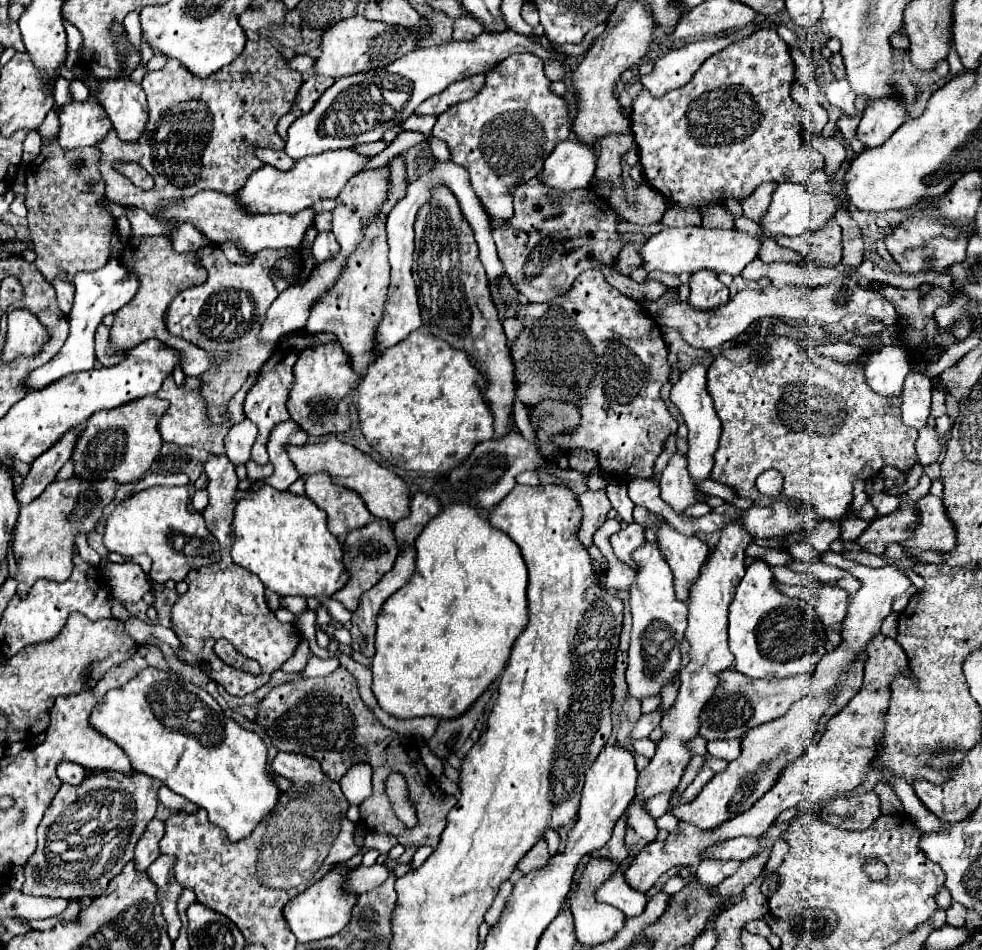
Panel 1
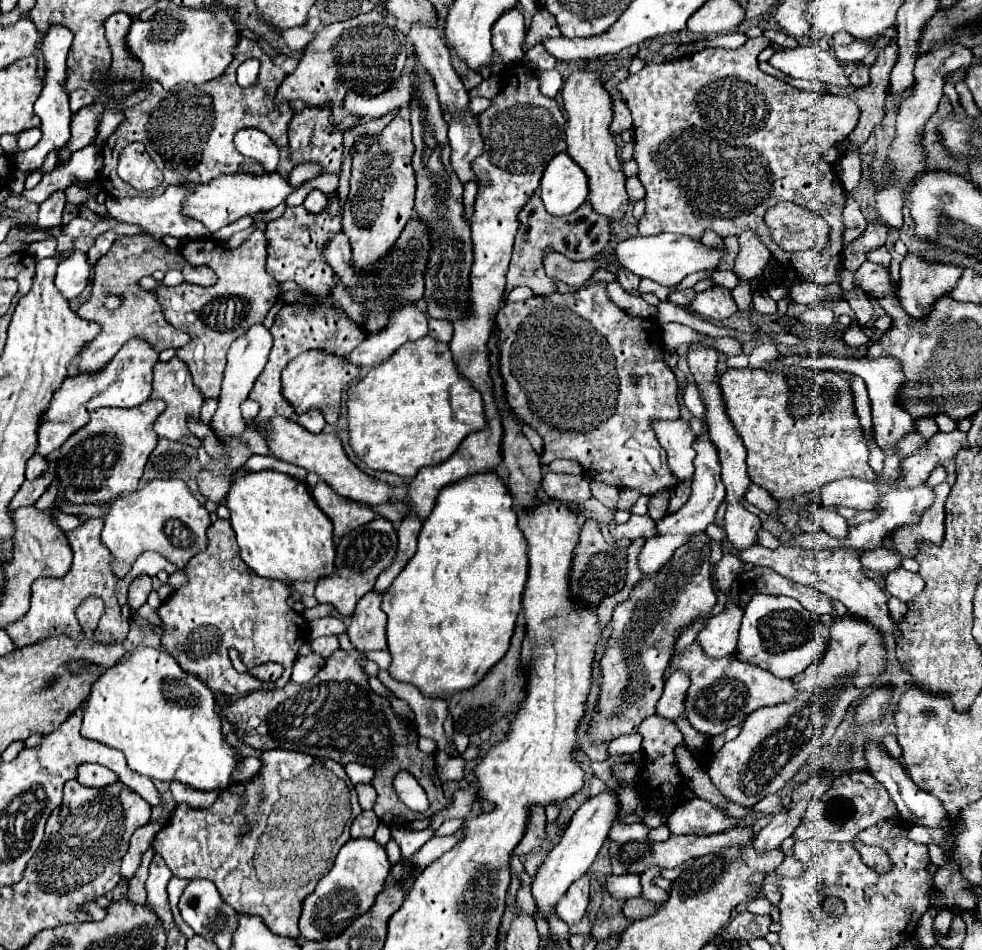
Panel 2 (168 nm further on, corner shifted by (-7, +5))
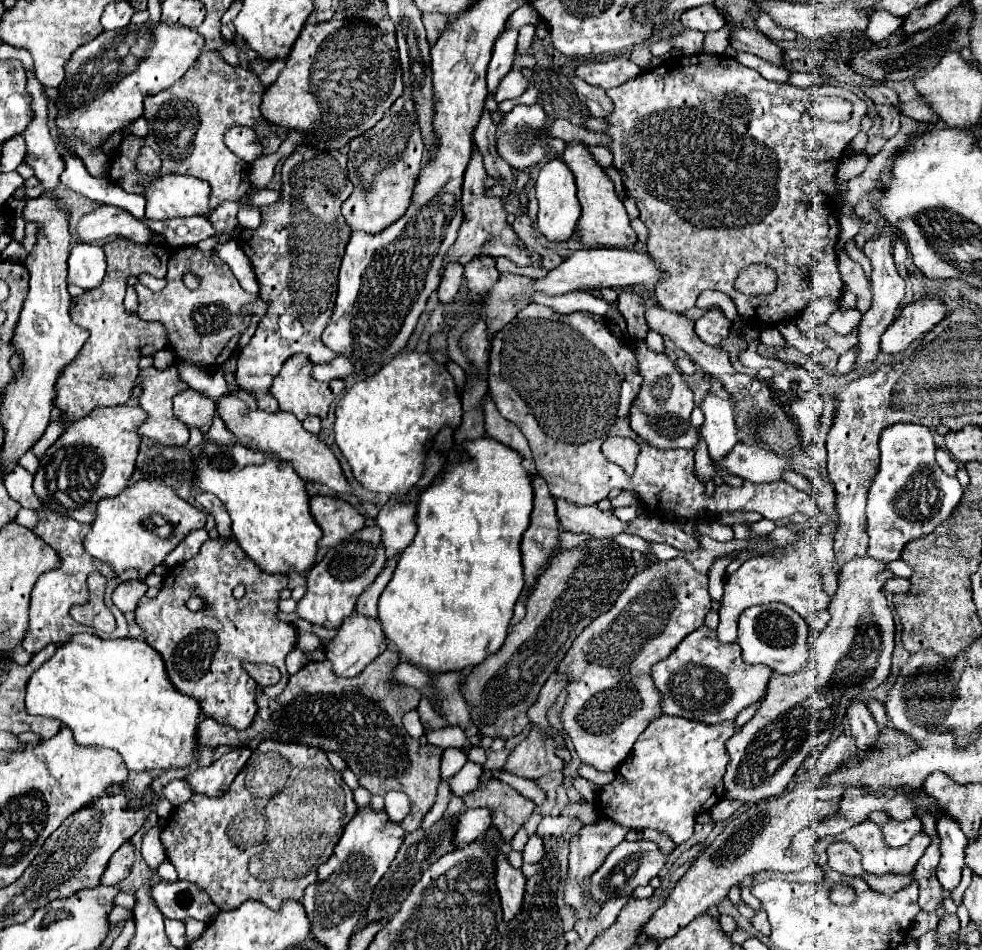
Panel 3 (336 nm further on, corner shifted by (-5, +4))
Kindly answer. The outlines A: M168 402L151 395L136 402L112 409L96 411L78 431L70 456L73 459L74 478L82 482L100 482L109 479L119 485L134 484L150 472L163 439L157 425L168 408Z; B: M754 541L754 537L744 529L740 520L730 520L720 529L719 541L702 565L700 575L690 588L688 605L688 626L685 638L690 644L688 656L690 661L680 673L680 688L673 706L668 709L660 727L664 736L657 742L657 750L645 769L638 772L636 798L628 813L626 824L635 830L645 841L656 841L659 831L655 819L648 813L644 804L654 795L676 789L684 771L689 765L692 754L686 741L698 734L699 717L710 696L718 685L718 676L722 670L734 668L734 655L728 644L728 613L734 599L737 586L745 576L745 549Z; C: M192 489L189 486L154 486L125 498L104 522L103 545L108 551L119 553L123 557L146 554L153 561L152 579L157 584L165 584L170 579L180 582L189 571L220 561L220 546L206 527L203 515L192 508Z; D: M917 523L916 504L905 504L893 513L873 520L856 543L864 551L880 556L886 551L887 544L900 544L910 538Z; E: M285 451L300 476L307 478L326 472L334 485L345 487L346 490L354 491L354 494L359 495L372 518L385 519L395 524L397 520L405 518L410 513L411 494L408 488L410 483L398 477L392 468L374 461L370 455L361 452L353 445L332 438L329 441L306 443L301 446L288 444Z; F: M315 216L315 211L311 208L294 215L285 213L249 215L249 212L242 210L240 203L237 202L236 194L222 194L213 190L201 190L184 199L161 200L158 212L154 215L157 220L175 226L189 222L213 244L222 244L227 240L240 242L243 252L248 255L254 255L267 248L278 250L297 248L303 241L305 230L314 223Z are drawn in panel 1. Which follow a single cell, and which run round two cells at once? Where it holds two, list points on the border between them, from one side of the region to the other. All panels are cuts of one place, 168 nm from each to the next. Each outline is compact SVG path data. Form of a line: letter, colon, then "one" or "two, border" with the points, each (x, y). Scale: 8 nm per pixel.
A: one
B: one
C: one
D: one
E: one
F: one

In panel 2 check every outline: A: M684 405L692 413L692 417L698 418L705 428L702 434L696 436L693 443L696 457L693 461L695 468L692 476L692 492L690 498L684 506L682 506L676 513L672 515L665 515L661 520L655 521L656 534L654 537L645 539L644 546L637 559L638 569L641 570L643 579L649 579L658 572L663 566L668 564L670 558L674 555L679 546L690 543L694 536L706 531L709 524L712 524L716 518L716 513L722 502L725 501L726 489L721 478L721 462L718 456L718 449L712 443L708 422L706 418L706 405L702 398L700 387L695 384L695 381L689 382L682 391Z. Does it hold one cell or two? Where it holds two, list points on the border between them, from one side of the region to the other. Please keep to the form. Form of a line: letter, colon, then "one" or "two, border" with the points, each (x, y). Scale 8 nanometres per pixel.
A: one

